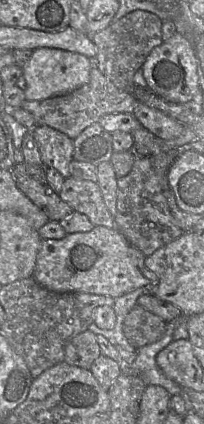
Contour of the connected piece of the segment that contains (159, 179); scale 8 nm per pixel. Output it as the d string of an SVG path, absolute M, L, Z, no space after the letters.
M137 157L131 171L126 176L118 178L117 184L115 227L123 234L130 245L144 256L152 255L184 233L177 225L168 206L168 173L164 176L157 175L150 157Z

